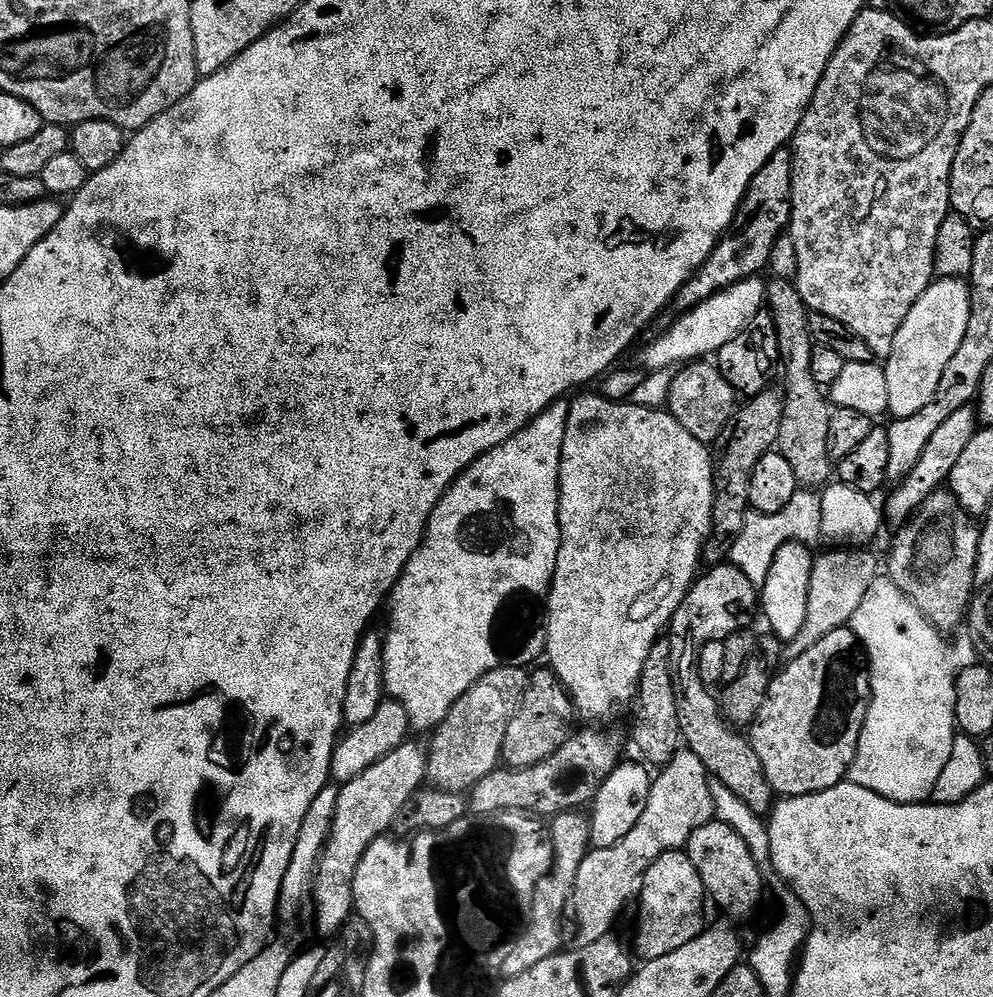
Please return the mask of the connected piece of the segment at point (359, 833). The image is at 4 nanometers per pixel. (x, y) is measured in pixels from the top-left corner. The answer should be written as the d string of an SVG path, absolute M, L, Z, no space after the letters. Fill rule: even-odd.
M406 742L398 746L386 758L374 762L358 778L343 781L336 813L332 819L332 829L324 843L324 854L316 870L314 881L314 904L316 900L316 924L324 936L332 936L347 925L354 912L352 902L352 879L362 854L376 840L381 839L391 829L398 810L406 806L408 799L419 792L428 773L428 753L423 747Z

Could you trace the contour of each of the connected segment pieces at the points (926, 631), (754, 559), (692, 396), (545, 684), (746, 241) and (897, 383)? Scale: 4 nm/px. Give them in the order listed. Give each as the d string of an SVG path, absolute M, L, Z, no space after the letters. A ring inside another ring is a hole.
M887 578L877 579L874 598L869 598L854 610L850 625L852 632L866 649L868 666L872 678L872 701L858 738L858 750L850 766L847 779L866 790L874 790L887 800L899 804L922 804L932 800L934 788L941 777L946 762L950 759L956 726L956 677L961 668L972 667L977 659L971 640L961 638L956 648L948 649L945 633L931 622L894 586Z
M798 490L794 498L784 509L774 514L749 511L746 522L742 526L742 534L738 534L738 542L734 542L730 562L750 582L761 586L766 582L766 576L770 571L771 563L774 562L775 555L782 546L796 541L807 546L814 545L815 540L821 539L820 519L822 518L822 506L819 495L812 490Z
M688 362L675 373L673 384L670 386L666 403L666 411L694 438L702 443L711 445L722 434L726 422L734 415L738 407L738 393L726 382L726 378L720 372L719 367L712 362Z
M540 666L535 671L529 675L522 702L518 702L518 710L514 718L510 718L510 726L506 726L506 738L502 742L500 754L503 763L509 768L529 768L550 758L558 746L568 741L574 728L574 709L568 691L560 685L551 667Z
M782 147L772 155L770 162L766 162L766 166L762 166L762 170L758 170L758 174L754 174L731 226L721 236L708 261L680 287L680 293L674 301L675 307L680 307L680 310L697 308L716 292L765 271L768 268L770 250L774 250L774 242L791 223L792 153L787 147Z
M937 279L924 291L922 298L914 302L914 310L906 314L906 322L902 322L894 338L894 350L890 350L883 365L886 391L890 397L888 412L895 419L918 414L918 410L922 410L922 406L934 398L946 365L950 358L954 358L954 354L958 354L962 338L966 338L971 309L972 293L964 280Z

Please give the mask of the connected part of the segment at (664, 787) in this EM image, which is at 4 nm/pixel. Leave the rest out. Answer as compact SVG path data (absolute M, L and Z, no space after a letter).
M689 750L677 752L676 757L659 769L653 779L650 802L646 802L646 810L642 818L638 818L638 826L634 826L622 842L589 851L582 866L578 866L578 878L574 878L571 890L576 893L576 918L580 929L583 929L580 934L584 945L598 942L613 931L620 911L639 897L640 881L654 861L662 858L664 852L683 849L694 830L713 823L712 785L708 770L697 754Z

